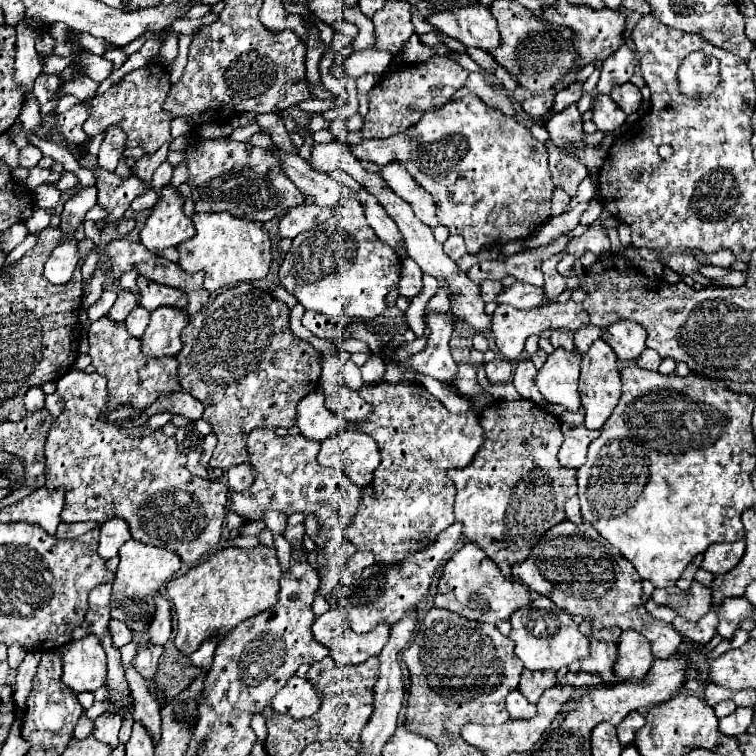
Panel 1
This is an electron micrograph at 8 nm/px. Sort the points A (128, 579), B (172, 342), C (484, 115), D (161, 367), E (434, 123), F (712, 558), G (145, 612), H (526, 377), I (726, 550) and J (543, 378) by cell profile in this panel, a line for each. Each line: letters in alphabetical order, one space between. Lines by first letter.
A G
B
C E
D
F I
H
J

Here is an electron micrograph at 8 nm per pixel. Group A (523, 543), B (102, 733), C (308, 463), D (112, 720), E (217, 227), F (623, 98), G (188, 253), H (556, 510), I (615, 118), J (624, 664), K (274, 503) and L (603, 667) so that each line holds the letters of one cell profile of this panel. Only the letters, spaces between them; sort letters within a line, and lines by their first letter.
A H
B D
C K
E G
F
I
J
L

